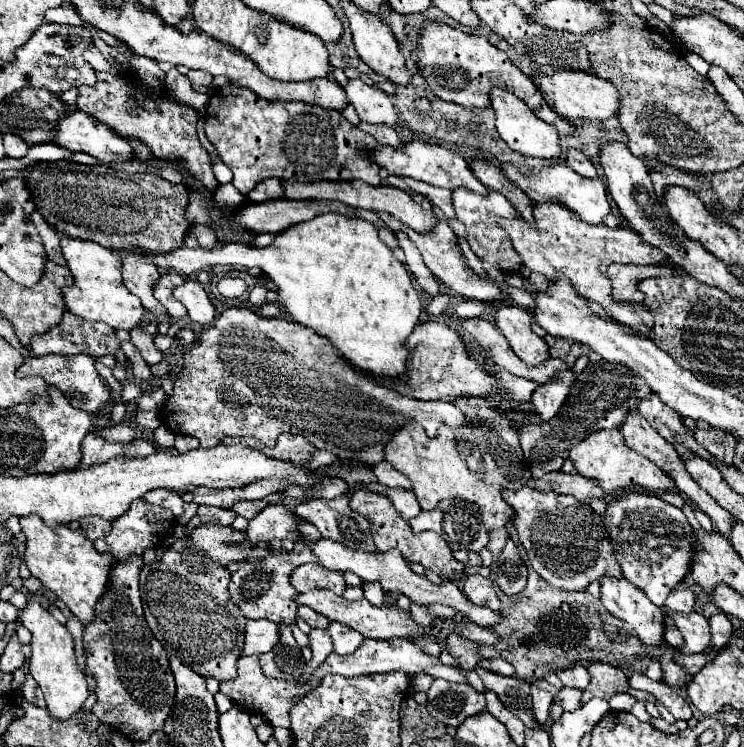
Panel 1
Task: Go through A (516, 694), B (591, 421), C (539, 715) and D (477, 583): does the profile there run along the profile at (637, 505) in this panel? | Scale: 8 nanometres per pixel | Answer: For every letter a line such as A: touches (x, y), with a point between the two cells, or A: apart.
A: apart
B: apart
C: apart
D: apart

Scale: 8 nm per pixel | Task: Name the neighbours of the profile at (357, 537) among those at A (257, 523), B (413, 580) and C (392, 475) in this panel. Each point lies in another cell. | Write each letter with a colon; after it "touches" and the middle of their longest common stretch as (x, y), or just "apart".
A: touches (299, 515)
B: touches (347, 547)
C: apart

